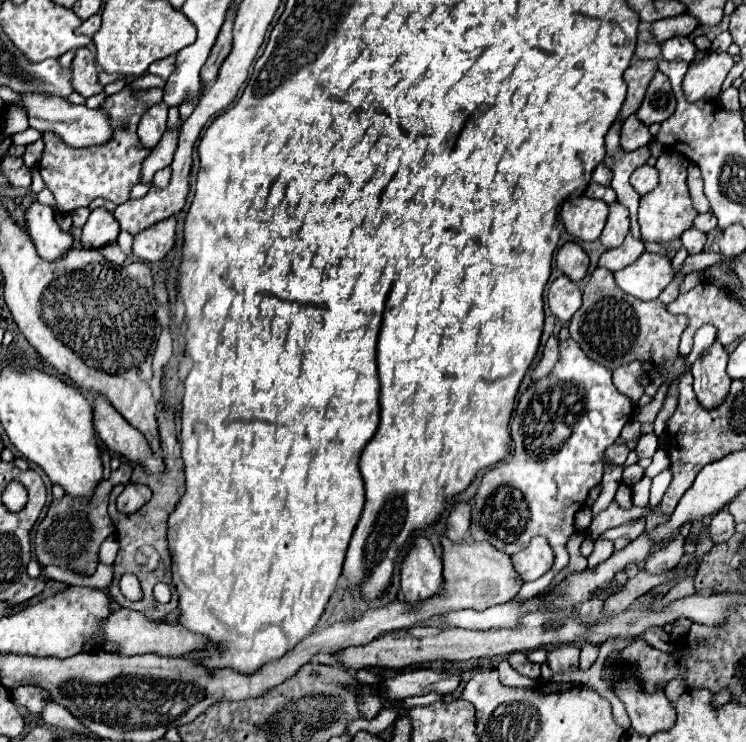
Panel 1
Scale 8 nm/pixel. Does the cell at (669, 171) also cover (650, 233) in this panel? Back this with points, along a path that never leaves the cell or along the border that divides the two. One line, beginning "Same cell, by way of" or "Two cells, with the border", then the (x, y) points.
Same cell, by way of (658, 201)

